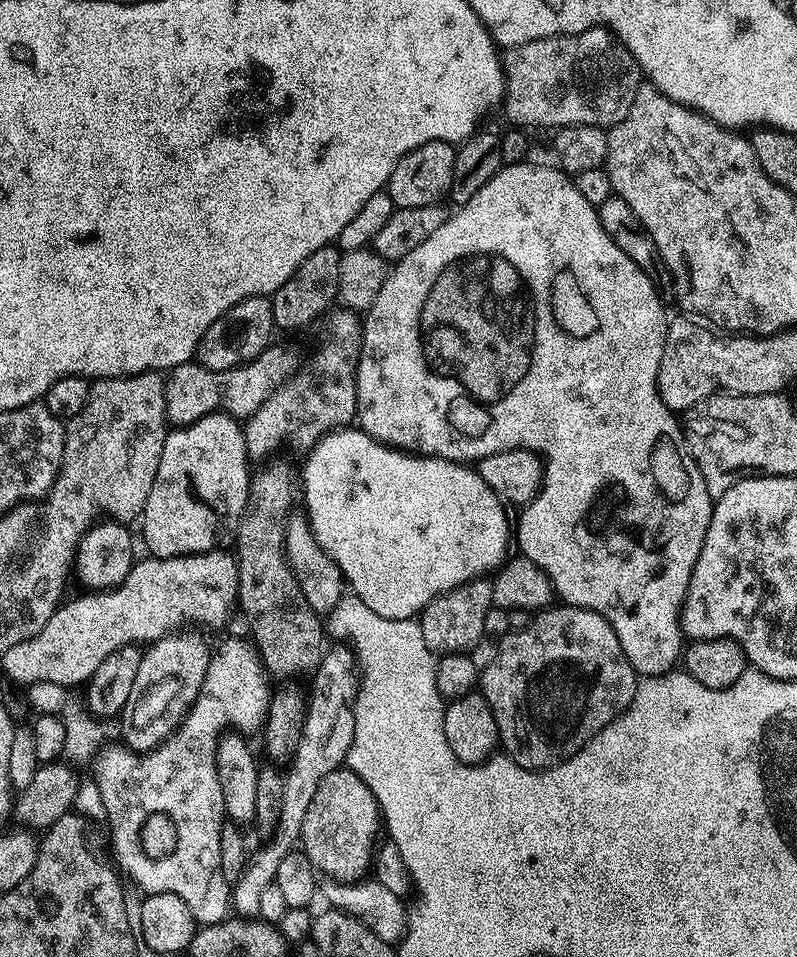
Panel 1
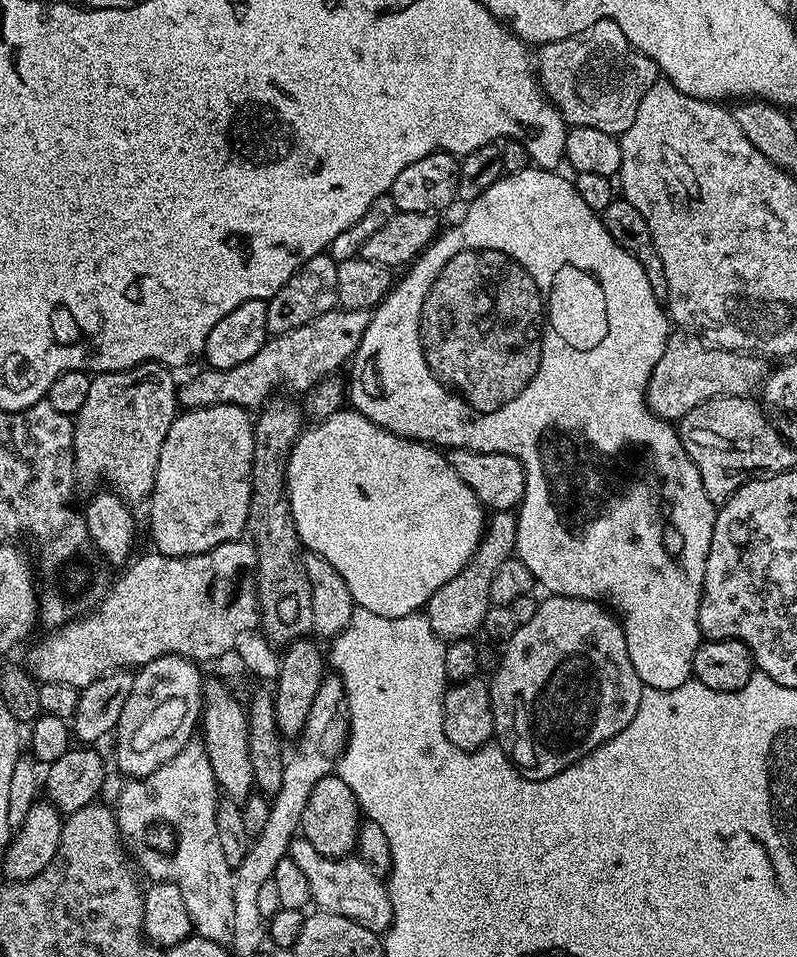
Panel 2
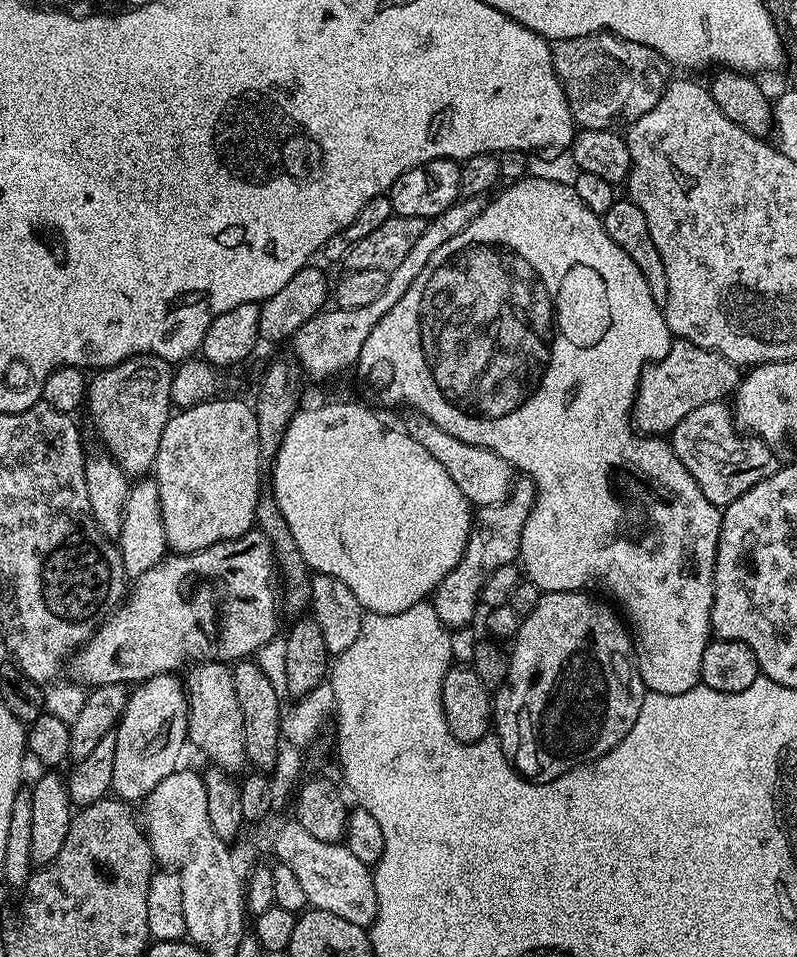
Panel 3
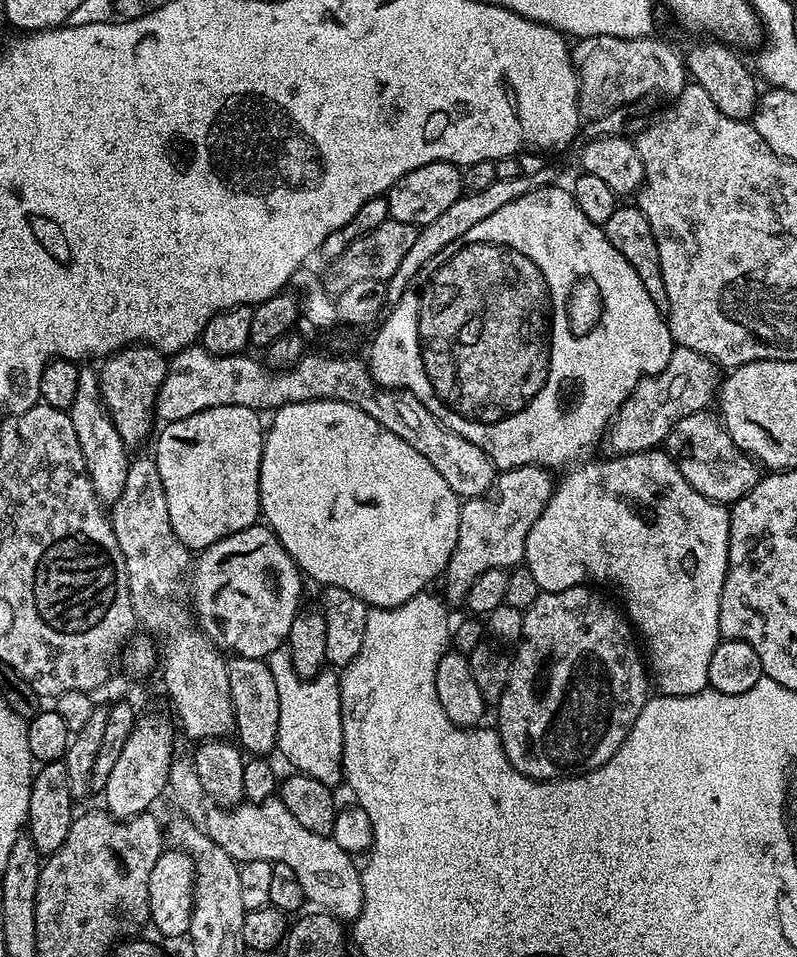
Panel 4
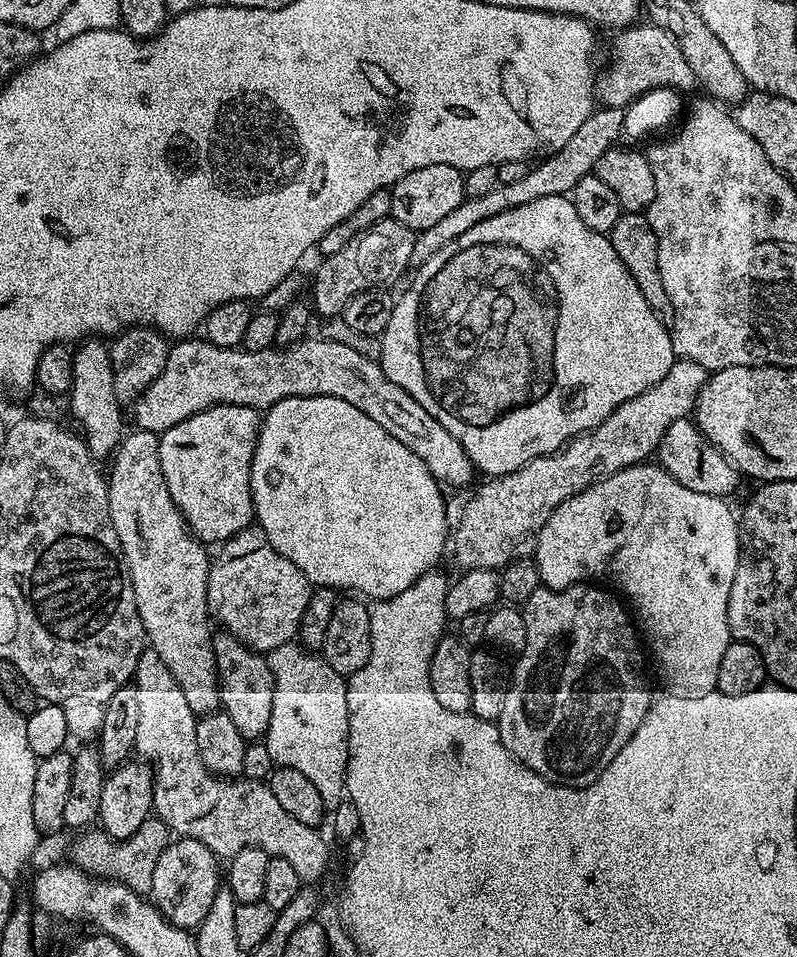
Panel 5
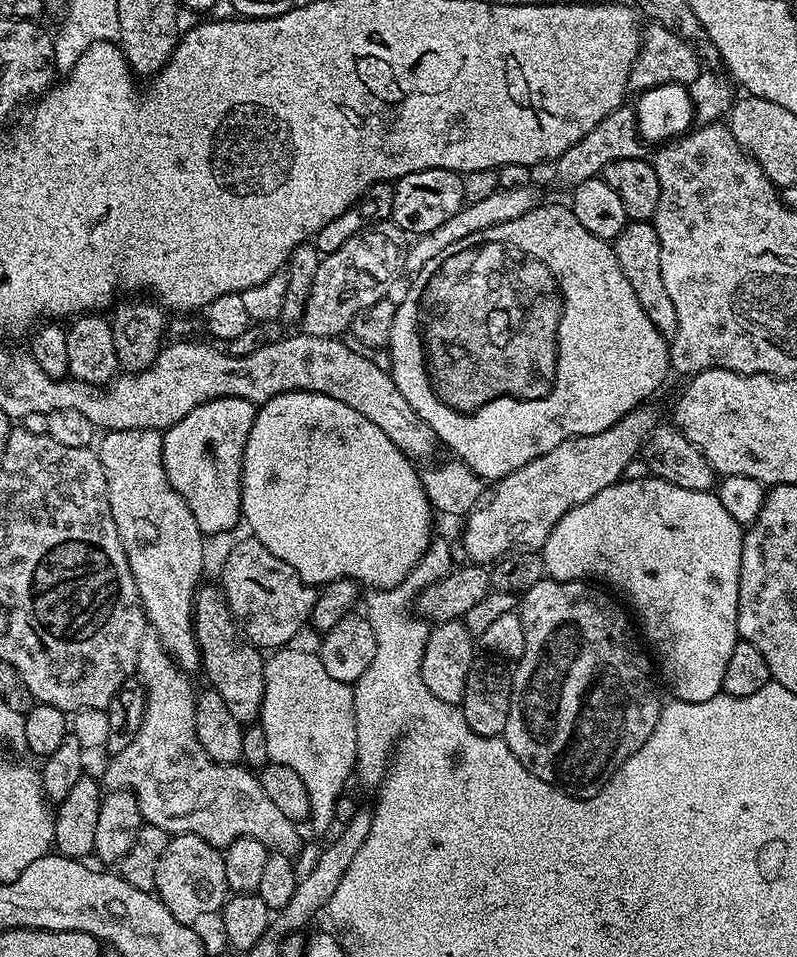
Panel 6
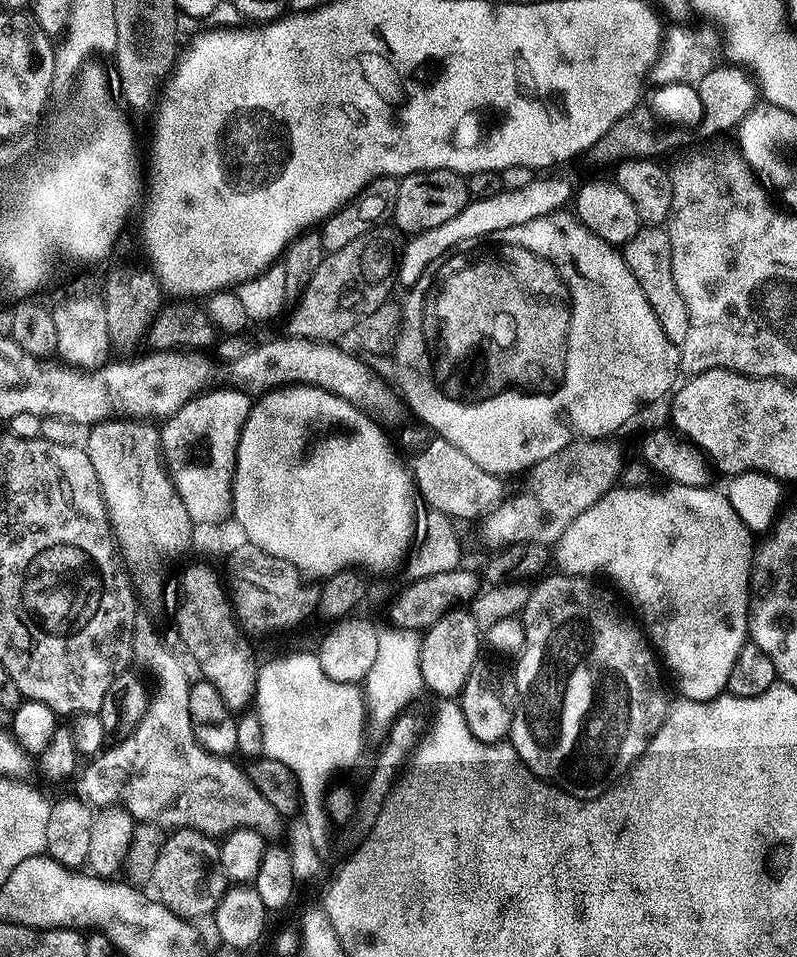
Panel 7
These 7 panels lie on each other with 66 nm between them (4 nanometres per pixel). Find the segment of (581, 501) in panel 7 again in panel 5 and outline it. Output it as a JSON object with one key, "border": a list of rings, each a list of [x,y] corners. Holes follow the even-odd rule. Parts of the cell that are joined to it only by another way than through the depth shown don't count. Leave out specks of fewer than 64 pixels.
{"border":[[[675,359],[666,370],[666,378],[654,386],[650,386],[642,394],[622,402],[591,432],[583,432],[580,436],[574,436],[568,441],[566,447],[553,452],[551,456],[539,456],[514,470],[510,474],[502,474],[485,479],[484,485],[469,498],[464,504],[464,509],[460,512],[460,521],[455,521],[454,531],[450,536],[450,552],[456,555],[456,560],[461,564],[461,569],[470,568],[495,568],[497,570],[509,564],[512,560],[519,560],[527,557],[536,547],[536,535],[546,526],[550,514],[558,510],[562,502],[566,502],[578,492],[596,483],[597,480],[603,480],[604,477],[614,474],[623,468],[629,468],[635,464],[645,463],[648,456],[659,449],[662,438],[666,430],[674,422],[691,417],[696,407],[696,399],[702,390],[702,386],[708,380],[709,369],[698,366],[698,362],[689,360]]]}

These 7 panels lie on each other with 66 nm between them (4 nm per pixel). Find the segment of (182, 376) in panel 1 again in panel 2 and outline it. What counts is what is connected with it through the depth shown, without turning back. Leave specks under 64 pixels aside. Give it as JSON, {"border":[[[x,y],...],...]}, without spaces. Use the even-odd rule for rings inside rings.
{"border":[[[369,309],[333,310],[322,314],[304,326],[289,330],[284,334],[271,337],[267,344],[254,354],[254,358],[246,358],[242,366],[234,366],[230,370],[218,370],[205,367],[204,372],[192,376],[181,383],[178,388],[178,404],[181,409],[209,408],[219,404],[233,404],[245,410],[259,409],[277,390],[285,384],[293,393],[315,389],[316,385],[329,379],[338,368],[347,365],[356,355],[358,346],[362,342],[362,334],[366,334],[366,326],[370,326],[372,312]]]}

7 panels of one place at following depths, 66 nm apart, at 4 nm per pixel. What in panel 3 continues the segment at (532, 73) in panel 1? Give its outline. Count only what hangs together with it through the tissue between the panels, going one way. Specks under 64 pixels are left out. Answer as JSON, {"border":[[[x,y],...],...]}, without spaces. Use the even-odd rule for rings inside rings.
{"border":[[[606,31],[559,41],[554,48],[554,63],[572,119],[581,129],[612,128],[627,108],[629,117],[641,116],[656,105],[670,81],[670,65],[662,54]]]}

